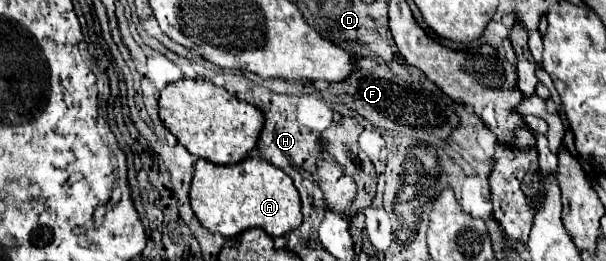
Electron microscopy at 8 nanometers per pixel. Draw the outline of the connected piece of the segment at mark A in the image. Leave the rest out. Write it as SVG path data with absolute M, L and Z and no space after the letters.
M198 158L194 164L190 206L204 228L226 238L248 228L262 228L268 236L282 236L302 224L300 196L292 180L264 158L244 158L232 166L218 166Z

